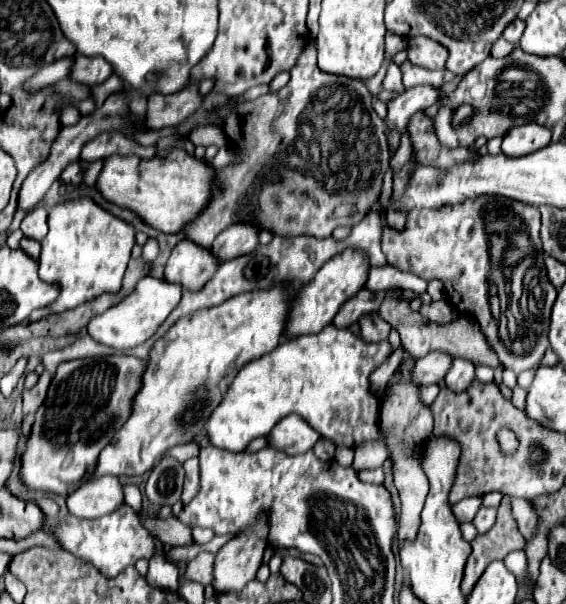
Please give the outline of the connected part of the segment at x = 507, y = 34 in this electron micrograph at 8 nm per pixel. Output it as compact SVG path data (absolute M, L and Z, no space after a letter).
M516 19L516 21L512 21L512 25L508 25L508 29L504 29L502 37L504 37L506 41L510 41L510 43L518 45L518 43L520 43L520 37L522 37L522 33L524 33L524 21Z

